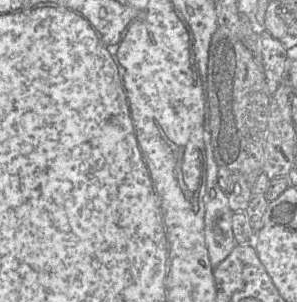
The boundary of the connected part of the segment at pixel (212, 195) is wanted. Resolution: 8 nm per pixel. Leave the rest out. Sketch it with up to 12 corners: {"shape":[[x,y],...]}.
{"shape":[[205,151],[204,229],[212,268],[233,250],[233,213]]}

